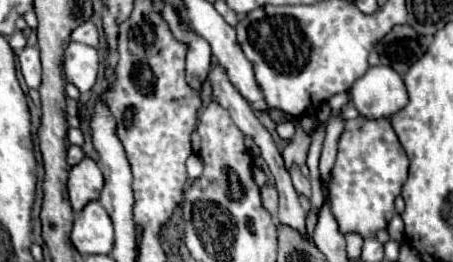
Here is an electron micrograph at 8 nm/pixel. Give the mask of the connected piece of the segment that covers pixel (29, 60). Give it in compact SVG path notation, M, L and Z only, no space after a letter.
M23 48L19 52L19 62L21 62L21 72L25 76L25 82L29 88L39 88L41 84L41 60L39 60L39 48Z

